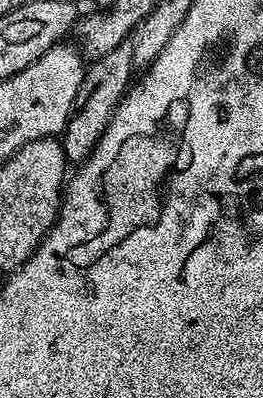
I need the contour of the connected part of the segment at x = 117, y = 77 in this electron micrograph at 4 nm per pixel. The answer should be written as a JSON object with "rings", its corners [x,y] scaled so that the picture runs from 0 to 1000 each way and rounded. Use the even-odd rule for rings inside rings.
{"rings":[[[529,65],[452,103],[422,123],[418,133],[357,151],[323,178],[319,204],[304,209],[300,231],[289,234],[289,251],[278,259],[278,279],[262,294],[259,314],[232,339],[251,397],[281,410],[319,407],[327,392],[354,379],[373,359],[376,344],[403,329],[418,294],[445,271],[464,241],[487,229],[506,204],[502,183],[513,183],[510,118],[517,116],[521,80],[536,78]]]}

